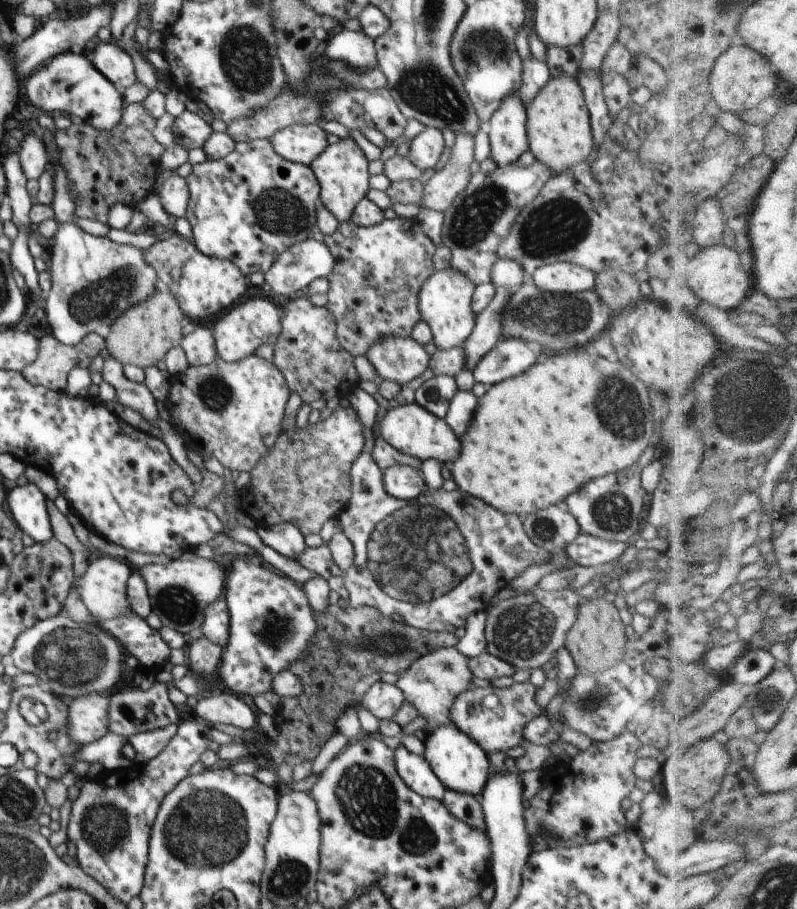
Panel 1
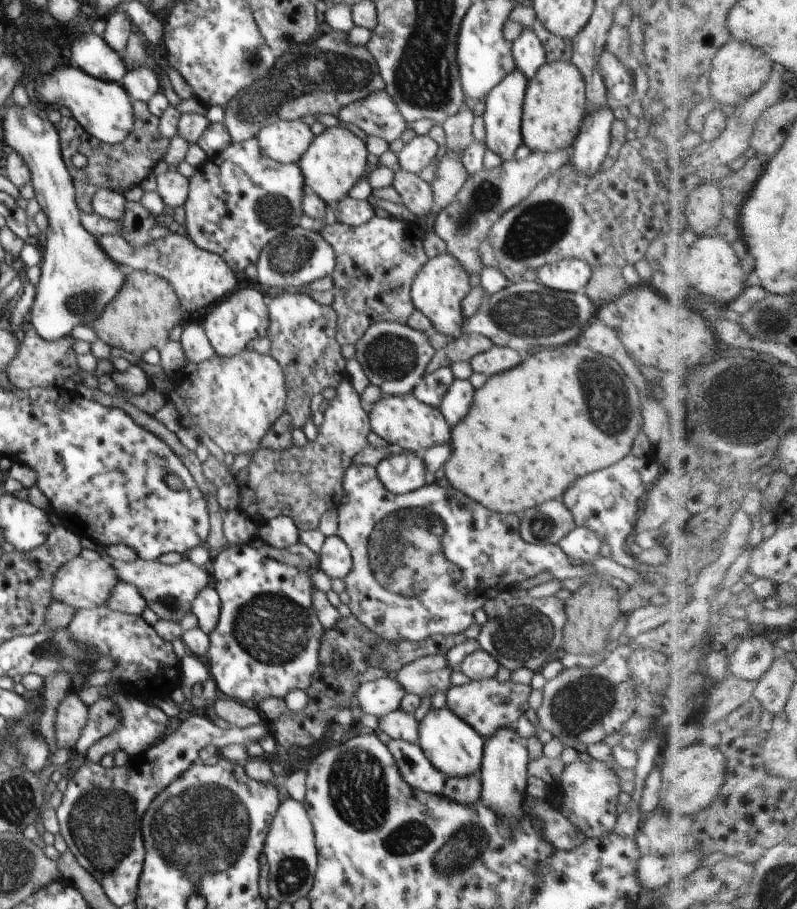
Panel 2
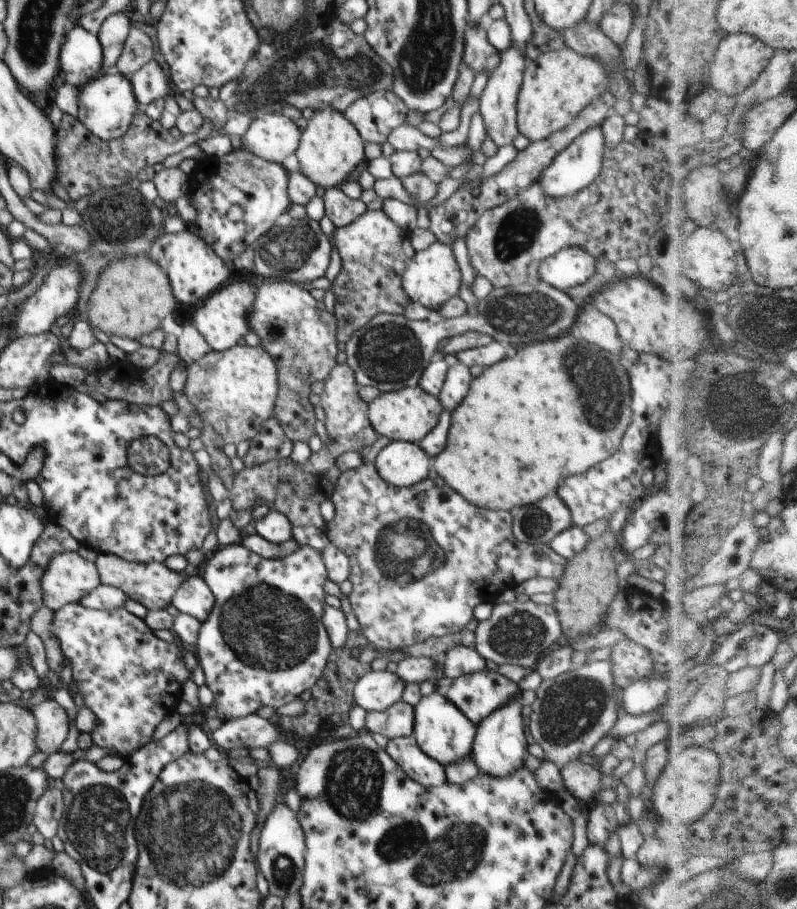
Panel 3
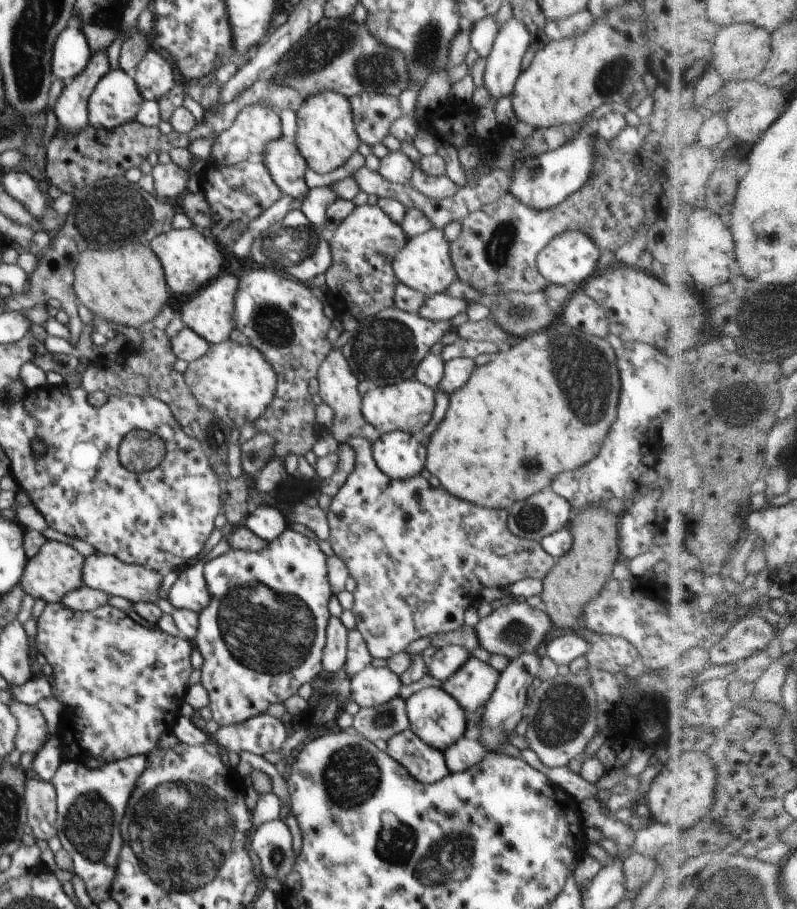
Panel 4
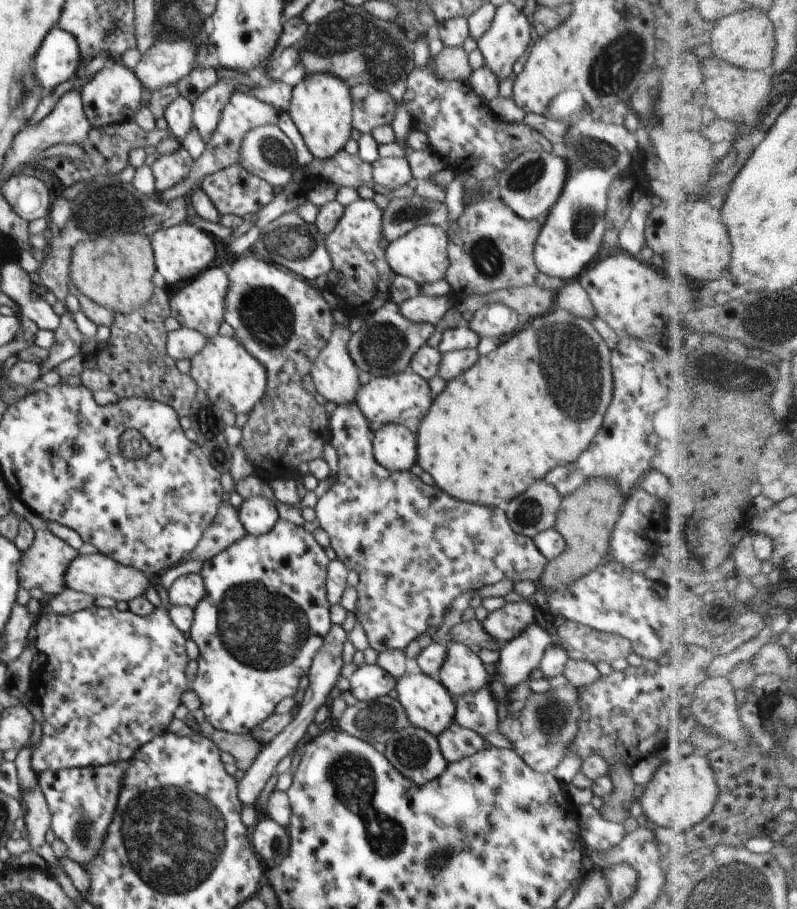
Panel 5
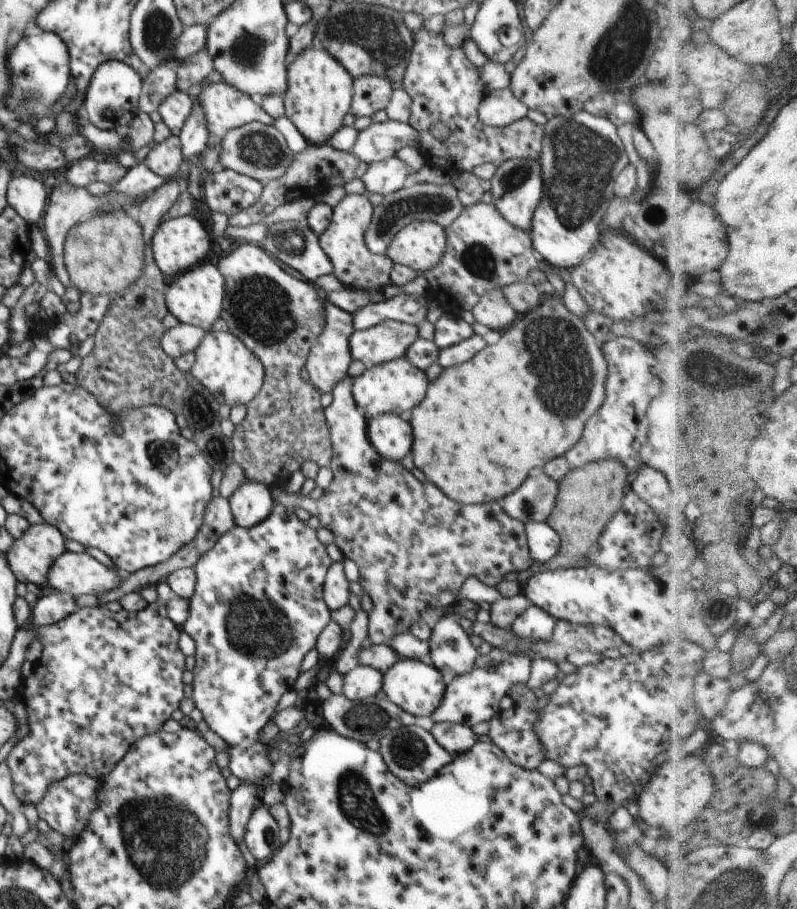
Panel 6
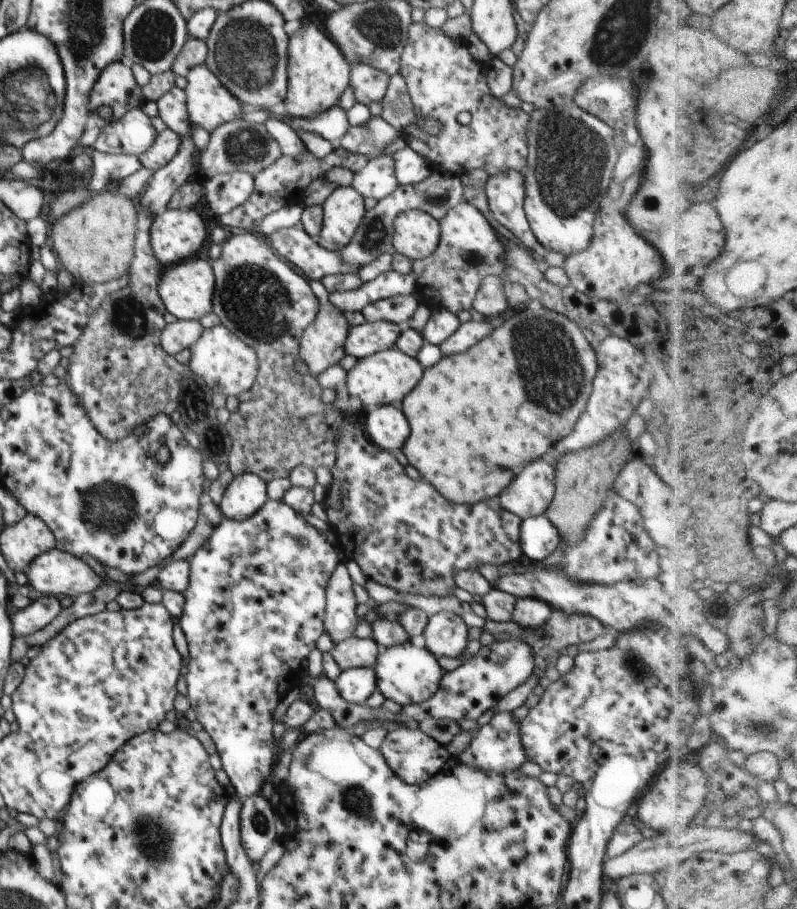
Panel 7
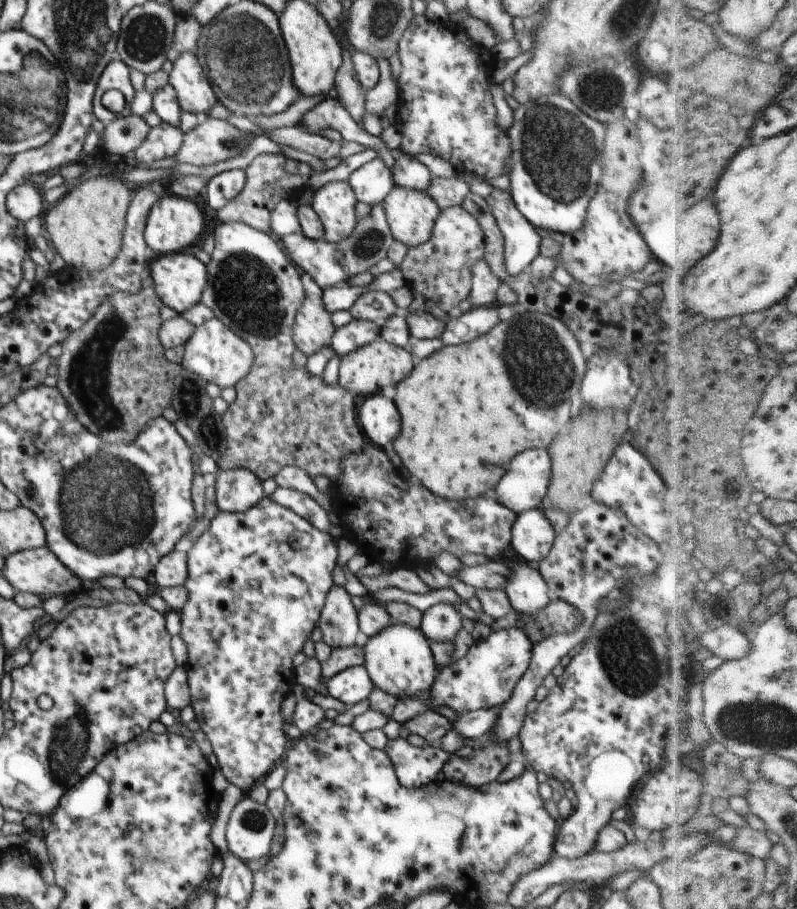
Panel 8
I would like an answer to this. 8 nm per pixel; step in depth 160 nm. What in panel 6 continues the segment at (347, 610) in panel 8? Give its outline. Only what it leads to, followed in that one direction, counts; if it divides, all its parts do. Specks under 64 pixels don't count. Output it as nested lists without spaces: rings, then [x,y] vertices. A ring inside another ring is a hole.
[[[333,563],[323,585],[323,600],[331,612],[349,605],[350,583],[345,576],[343,564]]]

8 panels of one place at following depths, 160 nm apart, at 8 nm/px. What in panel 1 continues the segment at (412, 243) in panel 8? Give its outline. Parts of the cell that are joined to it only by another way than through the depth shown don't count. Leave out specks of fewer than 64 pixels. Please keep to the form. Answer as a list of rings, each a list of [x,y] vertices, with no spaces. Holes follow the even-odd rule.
[[[446,269],[435,273],[421,286],[418,295],[421,320],[431,328],[433,342],[440,350],[461,348],[470,338],[475,325],[475,312],[471,302],[475,284],[460,271]]]

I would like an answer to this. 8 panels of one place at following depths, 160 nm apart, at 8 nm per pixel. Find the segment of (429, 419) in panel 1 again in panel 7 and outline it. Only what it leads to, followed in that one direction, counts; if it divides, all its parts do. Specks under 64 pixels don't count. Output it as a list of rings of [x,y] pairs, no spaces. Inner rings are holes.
[[[397,347],[388,348],[366,358],[358,358],[355,366],[346,374],[346,388],[362,413],[372,412],[378,406],[402,402],[404,396],[410,394],[410,390],[422,378],[423,370],[417,358],[407,356]]]

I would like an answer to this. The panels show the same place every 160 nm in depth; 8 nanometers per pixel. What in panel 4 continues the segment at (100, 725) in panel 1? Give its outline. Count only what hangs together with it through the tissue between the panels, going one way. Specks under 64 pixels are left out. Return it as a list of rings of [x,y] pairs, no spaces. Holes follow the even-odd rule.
[[[15,700],[9,704],[9,710],[18,722],[15,750],[22,754],[37,754],[48,738],[48,726],[42,712],[35,705],[21,704]]]

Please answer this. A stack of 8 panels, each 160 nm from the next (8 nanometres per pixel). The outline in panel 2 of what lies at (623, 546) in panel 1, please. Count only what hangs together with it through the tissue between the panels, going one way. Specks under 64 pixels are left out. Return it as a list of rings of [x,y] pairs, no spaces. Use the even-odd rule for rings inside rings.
[[[576,527],[560,540],[560,548],[572,560],[582,560],[585,564],[599,558],[602,539],[588,527]]]

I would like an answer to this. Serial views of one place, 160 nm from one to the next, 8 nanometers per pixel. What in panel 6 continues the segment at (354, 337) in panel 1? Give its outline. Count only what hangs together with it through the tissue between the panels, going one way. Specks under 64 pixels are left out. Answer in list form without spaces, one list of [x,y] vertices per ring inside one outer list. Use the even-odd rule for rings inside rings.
[[[346,194],[332,208],[330,225],[319,235],[319,244],[333,267],[333,274],[349,289],[370,290],[380,292],[384,286],[391,284],[390,272],[395,263],[385,254],[378,258],[366,248],[364,232],[372,220],[374,207],[370,204],[367,194]],[[372,262],[378,262],[378,270],[374,270]]]

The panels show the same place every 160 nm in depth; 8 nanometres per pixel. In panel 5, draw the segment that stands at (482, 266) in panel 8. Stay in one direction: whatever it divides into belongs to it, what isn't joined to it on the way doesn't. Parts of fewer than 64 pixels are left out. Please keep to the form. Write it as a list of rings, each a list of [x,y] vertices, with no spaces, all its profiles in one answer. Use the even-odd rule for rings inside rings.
[[[488,302],[474,312],[474,318],[465,323],[478,337],[508,338],[521,327],[518,314],[500,302]]]

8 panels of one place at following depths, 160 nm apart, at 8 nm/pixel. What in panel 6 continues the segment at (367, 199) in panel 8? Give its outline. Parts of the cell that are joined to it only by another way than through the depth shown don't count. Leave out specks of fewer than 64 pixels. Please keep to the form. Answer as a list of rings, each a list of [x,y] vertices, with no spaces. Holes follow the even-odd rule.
[[[391,157],[370,163],[361,180],[364,182],[367,195],[380,194],[384,198],[401,190],[408,174],[407,165],[397,157]]]

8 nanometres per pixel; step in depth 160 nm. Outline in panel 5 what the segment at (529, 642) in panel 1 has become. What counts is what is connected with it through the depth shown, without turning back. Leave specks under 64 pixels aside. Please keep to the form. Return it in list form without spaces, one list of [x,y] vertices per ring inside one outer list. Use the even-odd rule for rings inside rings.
[[[512,602],[505,604],[499,610],[490,612],[482,622],[486,632],[506,644],[517,638],[528,626],[535,623],[534,608],[528,602]]]

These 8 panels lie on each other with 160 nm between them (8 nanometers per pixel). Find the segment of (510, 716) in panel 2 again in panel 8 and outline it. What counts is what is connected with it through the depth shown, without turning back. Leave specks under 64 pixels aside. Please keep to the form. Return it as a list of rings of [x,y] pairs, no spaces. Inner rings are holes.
[[[438,603],[422,612],[421,631],[431,642],[454,642],[462,616],[450,603]]]

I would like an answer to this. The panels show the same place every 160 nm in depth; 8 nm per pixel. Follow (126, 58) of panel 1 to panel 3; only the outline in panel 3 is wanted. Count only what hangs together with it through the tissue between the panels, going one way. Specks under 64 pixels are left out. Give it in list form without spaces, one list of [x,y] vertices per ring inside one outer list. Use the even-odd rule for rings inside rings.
[[[80,25],[65,35],[64,43],[59,53],[59,69],[65,74],[84,74],[86,78],[101,77],[102,46],[97,36],[90,34]]]

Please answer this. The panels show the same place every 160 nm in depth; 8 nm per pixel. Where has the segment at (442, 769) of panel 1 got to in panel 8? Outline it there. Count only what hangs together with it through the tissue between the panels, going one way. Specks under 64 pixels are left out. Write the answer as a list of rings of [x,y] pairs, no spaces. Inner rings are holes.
[[[394,621],[380,634],[370,637],[363,646],[366,670],[372,682],[386,694],[398,698],[414,697],[428,691],[437,675],[430,642],[421,629],[415,629]]]

